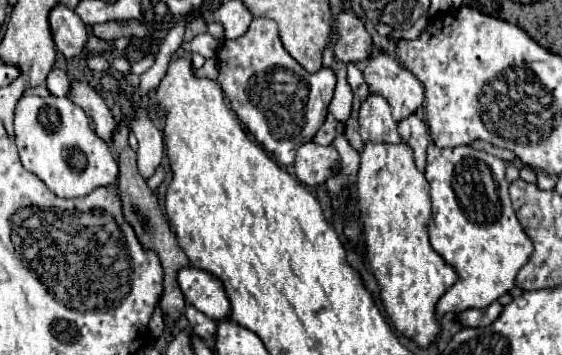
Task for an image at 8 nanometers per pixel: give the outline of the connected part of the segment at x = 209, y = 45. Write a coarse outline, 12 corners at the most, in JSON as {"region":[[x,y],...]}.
{"region":[[200,34],[184,44],[186,50],[204,58],[216,56],[218,42],[210,34]]}

